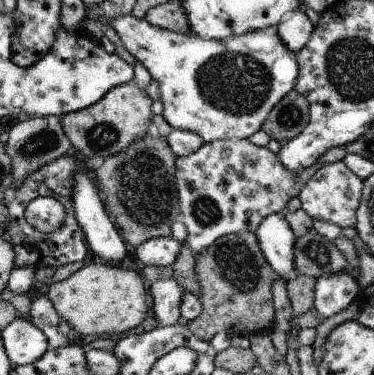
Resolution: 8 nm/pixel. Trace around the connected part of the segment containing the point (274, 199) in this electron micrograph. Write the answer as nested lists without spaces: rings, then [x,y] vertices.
[[[225,139],[205,142],[197,152],[177,158],[176,191],[180,204],[181,222],[186,226],[187,238],[197,256],[210,244],[231,233],[254,232],[266,216],[285,210],[287,202],[303,190],[306,182],[325,166],[324,162],[294,173],[266,146],[258,146],[249,139]]]

